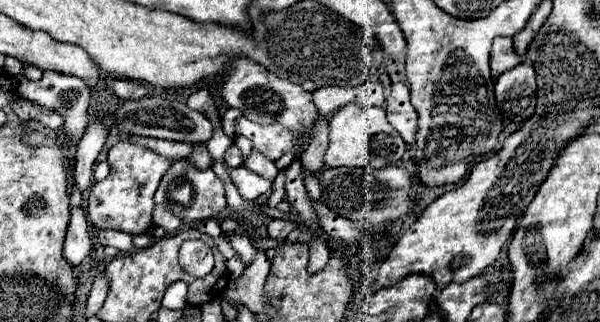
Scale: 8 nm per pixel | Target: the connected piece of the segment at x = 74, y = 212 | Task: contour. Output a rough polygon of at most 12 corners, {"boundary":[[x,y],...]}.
{"boundary":[[82,207],[70,209],[64,243],[66,259],[76,267],[88,255],[90,225]]}

